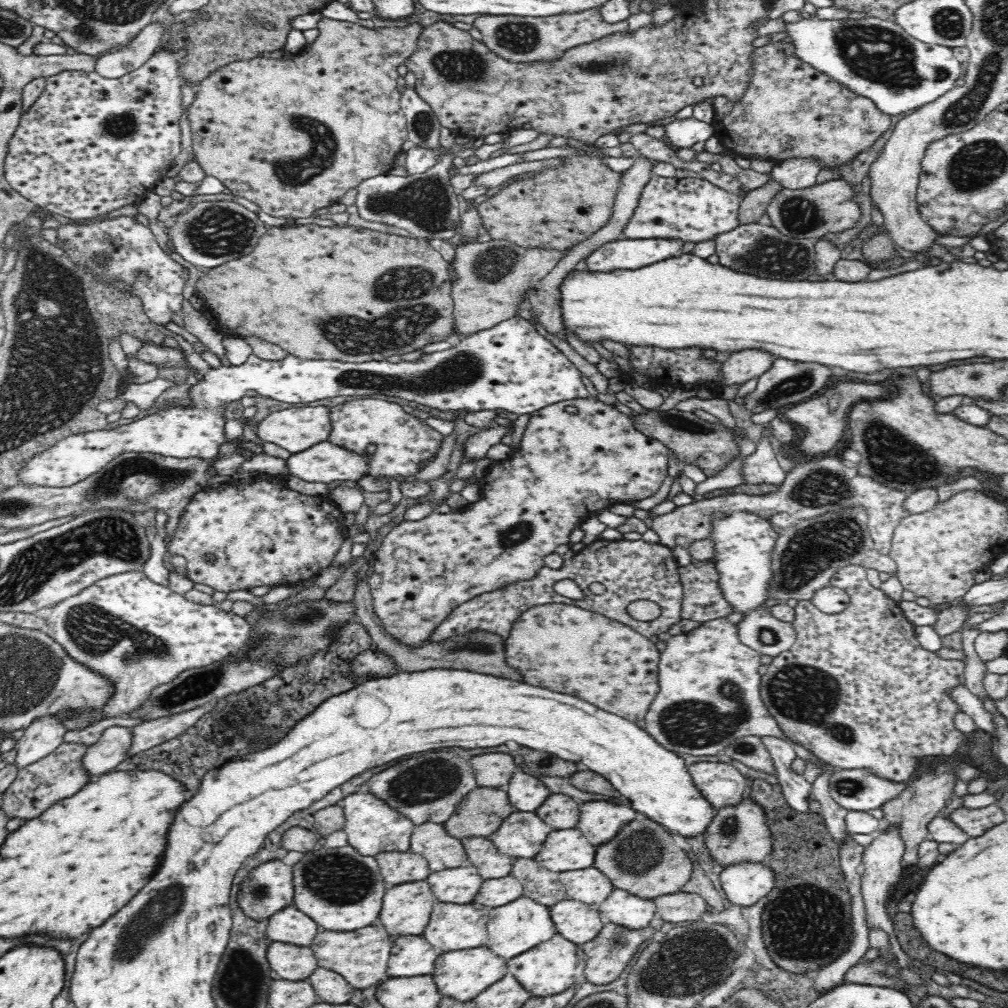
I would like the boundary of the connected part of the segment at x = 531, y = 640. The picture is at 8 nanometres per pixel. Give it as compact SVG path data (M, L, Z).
M550 603L528 607L511 626L510 636L505 640L505 659L505 663L523 678L524 683L575 696L606 712L633 721L643 729L646 712L660 690L660 650L656 648L656 643L626 624L574 604Z

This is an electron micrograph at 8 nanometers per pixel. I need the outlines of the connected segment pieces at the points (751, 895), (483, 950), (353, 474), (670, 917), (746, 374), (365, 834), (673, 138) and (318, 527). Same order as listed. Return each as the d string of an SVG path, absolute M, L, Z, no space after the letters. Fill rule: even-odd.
M740 862L724 866L719 873L724 896L735 906L754 906L762 896L774 888L774 874L768 870L767 862Z
M486 946L443 952L437 956L434 971L430 975L438 990L440 990L440 995L461 1002L469 1002L476 999L482 991L498 982L498 980L510 975L506 962L506 959L494 954L494 951Z
M329 440L324 441L307 448L302 452L291 454L287 459L288 472L300 480L306 480L306 482L324 482L324 484L330 484L330 482L336 482L336 480L348 480L358 481L367 475L369 469L369 460L372 448L369 448L364 454L357 454L351 450L346 450L340 446L332 444Z
M684 891L656 896L653 901L660 918L671 923L698 921L704 914L707 905L699 894Z
M760 350L734 352L728 360L721 362L720 386L745 385L748 381L770 370L772 360L774 360L772 356Z
M368 790L348 794L346 798L339 800L337 805L345 814L343 830L348 835L348 844L362 856L374 857L381 852L410 851L410 838L415 824Z
M676 119L663 126L665 136L676 149L692 147L698 142L705 142L713 135L711 124L695 119Z
M268 474L260 475L257 479L254 479L246 484L240 483L240 481L228 484L226 488L222 490L216 490L205 488L199 491L190 500L190 503L186 506L185 511L178 522L178 528L174 532L174 538L171 538L167 542L168 553L170 556L182 556L187 561L187 574L190 579L198 584L206 584L211 586L214 590L220 590L220 592L230 593L233 590L247 590L251 591L256 586L284 586L296 585L304 580L314 580L314 576L318 576L320 569L325 569L331 565L331 561L335 556L338 556L338 551L342 548L343 537L342 534L345 530L343 525L345 520L345 514L335 507L326 497L320 496L305 496L300 492L294 492L290 488L282 486L276 476L269 476ZM210 554L216 557L216 561L213 564L205 562L205 557Z

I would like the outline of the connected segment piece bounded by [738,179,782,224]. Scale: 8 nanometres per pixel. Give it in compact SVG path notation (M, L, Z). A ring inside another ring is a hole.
M773 179L770 182L766 182L764 186L752 189L746 193L741 199L739 206L739 224L758 222L762 214L767 212L767 206L780 189L782 189L781 184Z

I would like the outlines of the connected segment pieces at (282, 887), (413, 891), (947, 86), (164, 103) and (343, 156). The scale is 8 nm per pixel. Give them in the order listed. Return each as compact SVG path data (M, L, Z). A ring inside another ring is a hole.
M281 859L259 864L242 879L237 903L248 918L266 922L278 910L292 906L293 867Z
M427 880L385 889L380 922L393 938L420 936L426 930L432 908L438 902Z
M817 17L802 18L798 22L790 22L786 24L786 34L792 39L792 45L794 45L794 53L796 57L802 62L807 62L811 68L826 75L826 77L832 78L832 80L838 82L840 85L846 87L848 91L857 94L858 96L865 96L875 102L880 112L887 114L888 116L900 116L900 114L906 114L906 112L912 112L932 100L936 100L939 96L944 95L946 92L956 87L956 80L960 78L962 74L961 62L958 61L953 54L953 50L949 47L925 44L924 42L918 41L916 38L909 36L898 24L894 21L879 20L878 18L859 18L858 20L852 20L848 18L845 20L819 20Z
M169 50L156 52L140 68L116 79L100 77L95 71L78 70L66 70L46 79L44 92L34 100L34 104L26 112L22 112L18 128L9 140L8 155L4 159L4 176L8 184L37 207L46 208L52 214L61 214L74 220L96 218L96 216L120 210L122 206L139 203L142 198L154 191L156 182L160 182L165 177L172 161L182 152L178 120L180 120L182 112L181 86L183 80L180 76L179 63L175 58L174 53L169 53Z
M325 17L322 18L317 28L320 30L318 38L312 44L307 44L304 51L294 56L281 59L254 57L217 68L197 86L194 101L186 111L191 126L194 160L202 172L222 181L227 192L258 204L262 211L276 218L308 218L313 216L316 210L329 208L335 202L340 202L340 198L350 188L357 188L364 179L379 174L388 174L395 164L394 158L397 154L403 153L402 145L408 139L408 124L400 106L401 93L398 91L397 67L405 64L405 60L417 50L417 40L424 28L419 24L412 24L405 28L371 30L360 24L354 24L354 22L340 22L340 20L330 20Z

